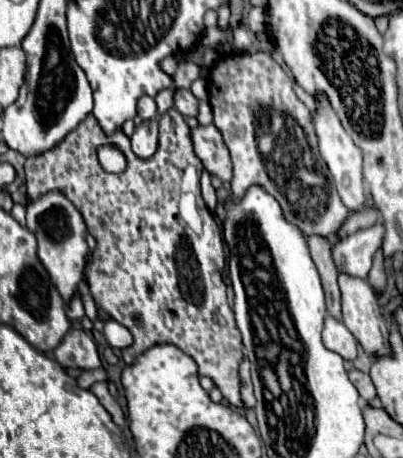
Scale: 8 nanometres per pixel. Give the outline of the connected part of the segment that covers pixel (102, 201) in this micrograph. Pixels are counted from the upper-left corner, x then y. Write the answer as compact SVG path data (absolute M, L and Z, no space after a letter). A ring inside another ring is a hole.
M169 108L159 118L159 148L147 160L133 154L129 138L121 130L107 136L97 126L95 116L89 114L53 150L27 158L25 174L29 200L49 190L63 192L83 214L89 234L97 240L93 258L85 266L85 282L95 304L133 334L133 344L121 350L123 362L131 364L157 342L171 342L195 358L199 374L217 382L231 406L241 408L239 364L243 344L223 282L225 244L201 198L197 200L203 222L199 234L179 216L179 184L187 166L201 166L201 162L195 156L185 118ZM103 144L117 146L125 154L127 168L121 174L109 174L99 164L97 148ZM137 316L143 320L141 324L137 324Z

